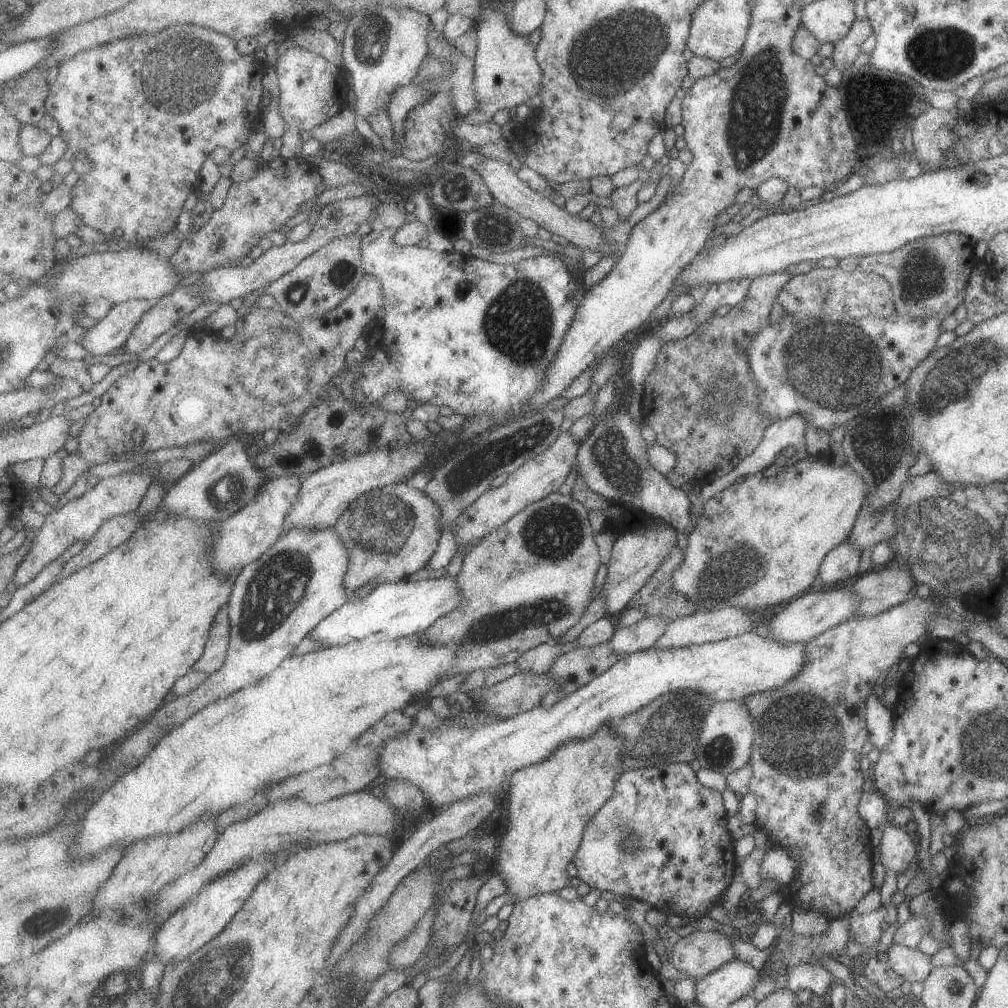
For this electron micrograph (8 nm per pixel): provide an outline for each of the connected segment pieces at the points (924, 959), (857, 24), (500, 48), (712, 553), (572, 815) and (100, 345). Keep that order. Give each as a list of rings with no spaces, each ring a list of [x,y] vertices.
[[[892,944],[886,952],[886,958],[888,968],[908,983],[925,981],[933,968],[929,963],[929,956],[921,953],[917,948],[909,949]]]
[[[867,18],[856,19],[845,37],[832,44],[831,60],[833,61],[833,67],[837,70],[849,68],[860,54],[861,43],[871,32],[872,29]]]
[[[487,6],[476,26],[480,44],[475,61],[475,85],[480,108],[463,119],[471,125],[483,125],[492,121],[499,110],[516,108],[540,95],[546,75],[536,58],[537,46],[528,35],[515,35],[511,29],[507,7]]]
[[[812,455],[798,460],[791,466],[783,467],[774,462],[767,466],[767,469],[747,476],[743,482],[734,482],[728,488],[713,494],[707,502],[702,504],[703,510],[701,510],[700,516],[696,518],[694,530],[687,534],[687,546],[682,552],[681,563],[672,573],[672,590],[695,604],[697,610],[723,609],[725,607],[745,609],[751,612],[777,610],[789,601],[799,597],[805,589],[811,589],[815,585],[817,568],[821,565],[824,555],[833,547],[842,544],[850,536],[859,508],[865,504],[866,497],[866,485],[847,464],[837,467],[831,460],[825,462],[825,460],[819,460]]]
[[[600,727],[591,739],[568,743],[555,750],[547,761],[520,769],[509,779],[507,825],[499,841],[498,857],[492,860],[490,867],[504,879],[507,893],[514,899],[514,904],[575,886],[576,882],[569,876],[569,864],[582,846],[591,818],[602,809],[613,793],[615,780],[621,774],[618,772],[622,761],[621,743],[622,739],[612,734],[611,727]]]
[[[138,299],[115,303],[109,315],[86,330],[82,348],[95,357],[108,355],[128,342],[142,317],[156,300]]]

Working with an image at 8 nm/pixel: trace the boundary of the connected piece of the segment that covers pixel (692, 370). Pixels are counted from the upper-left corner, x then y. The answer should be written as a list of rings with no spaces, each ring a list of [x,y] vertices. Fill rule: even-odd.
[[[787,271],[756,277],[750,283],[745,297],[738,304],[731,307],[729,313],[725,314],[724,317],[718,317],[714,314],[707,318],[703,324],[697,325],[694,332],[689,334],[685,339],[677,340],[673,343],[665,343],[660,347],[655,367],[651,372],[651,390],[649,390],[649,384],[647,384],[647,382],[643,384],[643,396],[641,396],[641,400],[643,400],[642,422],[646,422],[651,431],[655,434],[655,444],[660,445],[662,448],[669,450],[672,454],[675,454],[675,467],[672,469],[672,472],[669,472],[669,475],[665,476],[666,480],[674,488],[679,489],[685,482],[698,487],[703,483],[709,483],[717,478],[720,478],[721,476],[724,476],[727,472],[729,472],[729,470],[732,470],[741,460],[743,460],[743,458],[746,458],[749,454],[751,454],[751,452],[753,452],[753,450],[759,445],[767,426],[770,426],[771,421],[769,421],[763,414],[757,413],[757,392],[754,388],[752,379],[748,376],[749,364],[746,360],[746,353],[744,351],[746,345],[752,340],[752,335],[758,329],[769,323],[772,303],[776,300],[781,288],[791,278],[792,275]]]

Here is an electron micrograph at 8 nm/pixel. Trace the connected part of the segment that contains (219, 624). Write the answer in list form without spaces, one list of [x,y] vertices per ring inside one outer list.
[[[227,605],[218,613],[210,631],[210,640],[206,645],[203,657],[193,667],[192,671],[207,673],[218,672],[226,662],[230,646],[230,615]]]

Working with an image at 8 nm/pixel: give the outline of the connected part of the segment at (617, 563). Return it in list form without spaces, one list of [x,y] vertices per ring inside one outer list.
[[[657,522],[638,531],[623,530],[611,548],[611,557],[606,564],[606,578],[603,592],[604,614],[620,613],[630,599],[649,581],[657,566],[669,555],[676,545],[675,530],[665,522]]]

